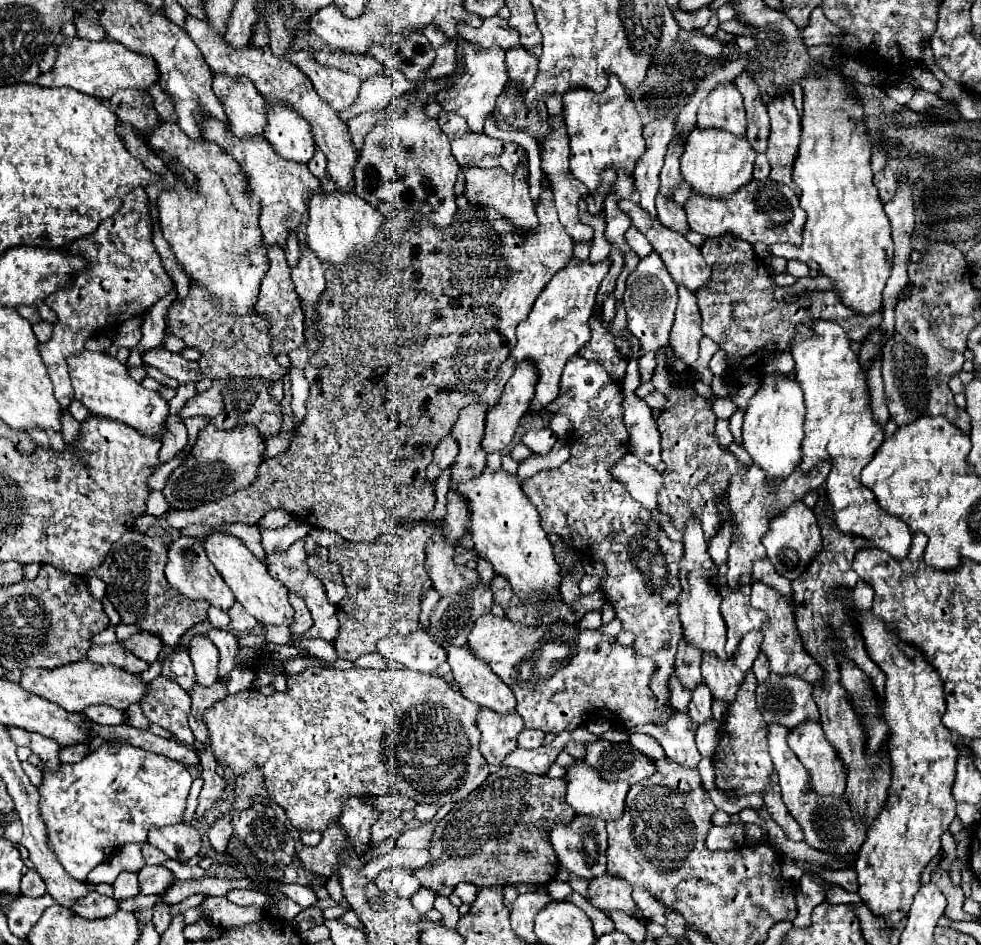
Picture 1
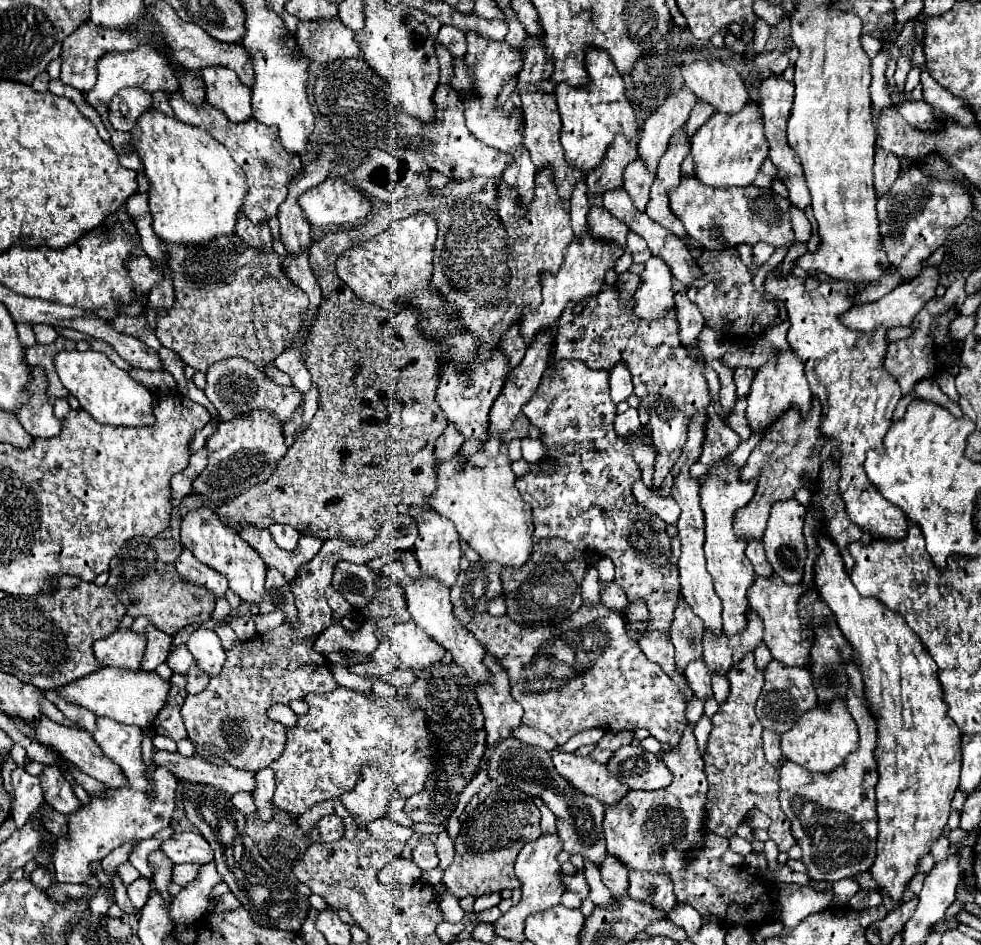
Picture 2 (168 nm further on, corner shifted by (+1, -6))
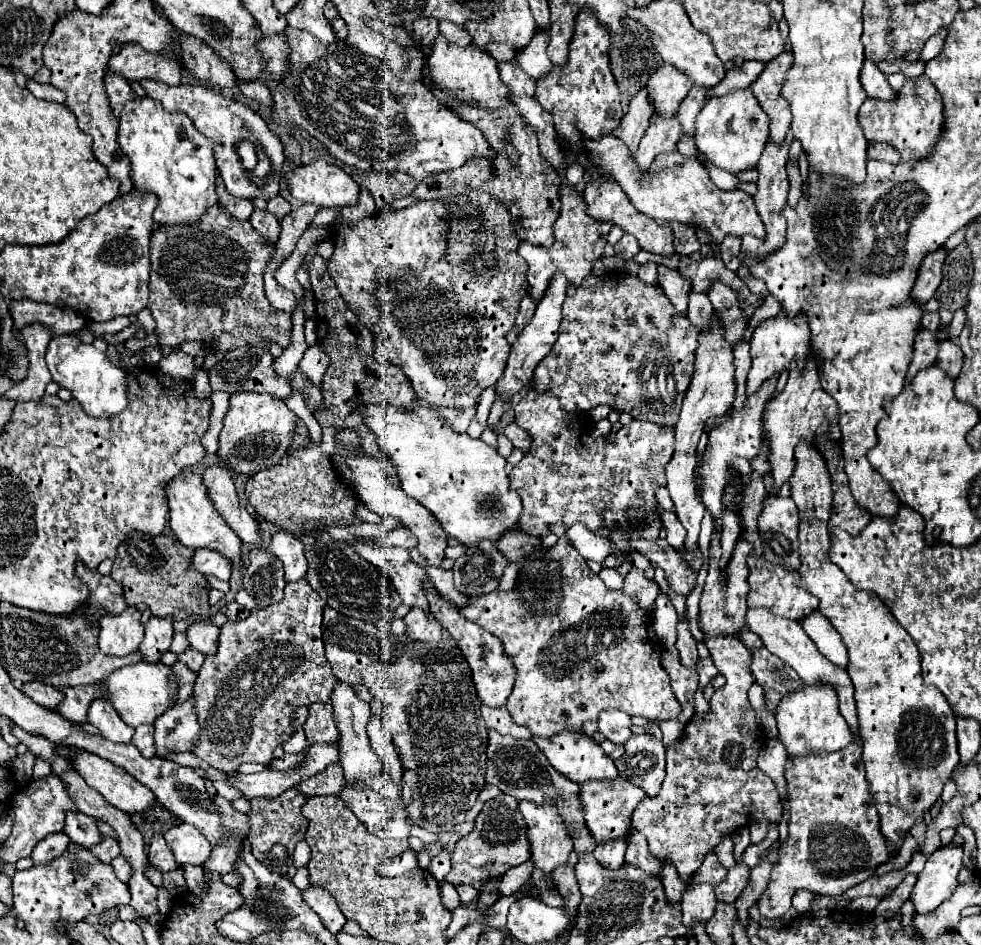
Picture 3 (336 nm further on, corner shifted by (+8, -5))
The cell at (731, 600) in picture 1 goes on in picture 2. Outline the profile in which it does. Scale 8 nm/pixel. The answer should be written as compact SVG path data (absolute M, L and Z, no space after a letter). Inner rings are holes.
M715 463L713 471L703 477L701 483L701 509L705 511L705 557L707 571L713 577L715 591L723 603L723 635L735 637L747 629L747 591L753 585L755 573L751 561L745 557L745 543L735 539L731 519L735 509L743 507L755 491L755 481L743 483L739 469L725 463Z

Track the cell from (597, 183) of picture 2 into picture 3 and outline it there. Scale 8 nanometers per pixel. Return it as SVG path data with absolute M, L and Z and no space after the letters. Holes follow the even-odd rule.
M642 88L640 92L636 92L632 96L628 112L622 116L620 126L614 130L614 136L624 140L624 144L628 144L632 154L638 150L638 144L640 144L646 128L650 126L652 114L654 114L652 98L650 98L648 90Z

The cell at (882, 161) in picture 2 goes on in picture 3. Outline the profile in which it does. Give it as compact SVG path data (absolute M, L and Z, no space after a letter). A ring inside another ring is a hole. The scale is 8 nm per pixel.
M870 142L868 144L868 158L874 158L874 160L884 160L884 162L900 162L900 154L894 146L886 144L886 142Z

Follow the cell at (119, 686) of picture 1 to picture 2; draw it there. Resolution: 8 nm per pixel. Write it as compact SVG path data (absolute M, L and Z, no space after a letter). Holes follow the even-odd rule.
M101 667L99 671L87 675L85 679L71 681L63 687L57 687L55 691L63 701L85 707L99 717L109 717L113 721L129 723L129 725L137 725L137 727L145 729L151 725L151 721L163 707L163 701L169 691L169 681L163 681L155 673L145 673L145 671L131 673L131 671L123 671L123 669Z

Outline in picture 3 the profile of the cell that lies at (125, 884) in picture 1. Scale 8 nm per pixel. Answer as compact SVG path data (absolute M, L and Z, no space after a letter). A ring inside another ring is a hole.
M116 856L116 858L112 860L112 868L114 868L114 872L116 872L116 876L118 876L120 882L126 884L126 882L130 880L132 868L130 868L130 864L124 860L124 856Z

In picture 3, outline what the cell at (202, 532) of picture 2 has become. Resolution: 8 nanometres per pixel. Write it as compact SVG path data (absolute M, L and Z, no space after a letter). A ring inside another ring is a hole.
M182 472L176 478L166 482L164 492L166 492L166 498L168 498L168 508L170 508L170 518L172 518L172 532L176 534L176 538L184 546L194 548L194 550L204 546L204 548L210 548L210 550L216 550L216 552L224 554L230 562L240 562L242 540L236 536L234 530L230 530L230 526L216 512L212 500L208 498L208 490L206 490L200 474Z

